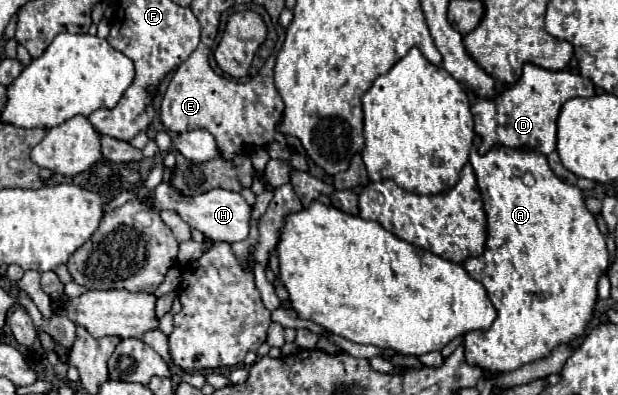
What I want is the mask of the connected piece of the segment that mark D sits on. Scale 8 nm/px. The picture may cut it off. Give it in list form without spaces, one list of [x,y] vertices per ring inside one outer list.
[[[526,63],[520,79],[514,85],[506,85],[494,99],[484,99],[470,91],[468,95],[474,115],[474,133],[480,139],[480,155],[496,145],[550,155],[556,149],[556,119],[560,107],[572,97],[592,97],[594,85],[590,79],[570,71],[548,71]]]

